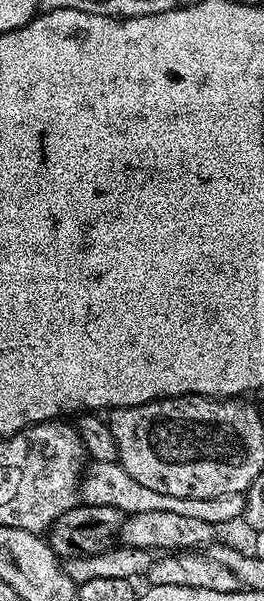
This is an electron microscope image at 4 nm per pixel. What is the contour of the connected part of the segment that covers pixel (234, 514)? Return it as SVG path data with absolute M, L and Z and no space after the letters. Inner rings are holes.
M91 461L84 468L79 482L79 496L82 504L96 505L97 507L113 507L121 510L124 515L140 513L141 511L174 511L181 515L190 515L196 519L205 519L205 523L216 527L227 525L230 521L239 521L243 516L245 504L244 494L217 495L213 499L181 499L173 495L161 495L137 483L129 471L125 471L118 461L101 463Z

